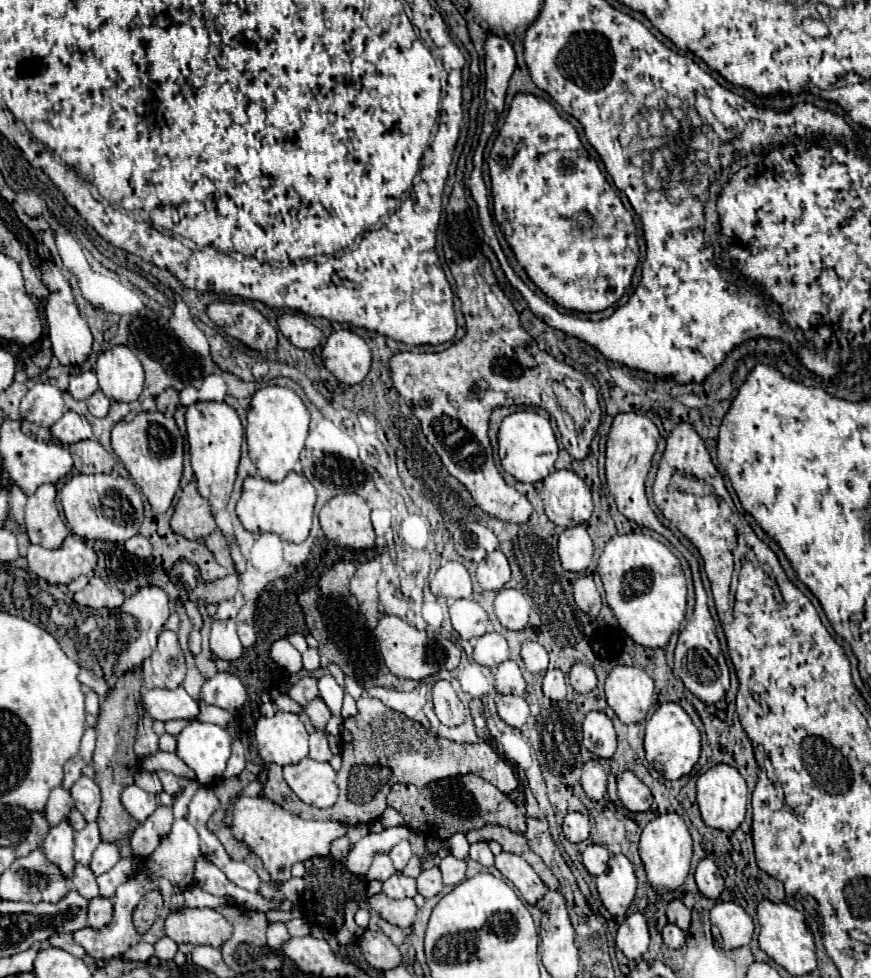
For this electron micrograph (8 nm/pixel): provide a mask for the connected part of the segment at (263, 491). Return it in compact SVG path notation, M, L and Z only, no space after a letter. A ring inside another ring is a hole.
M290 472L280 482L270 482L260 476L250 476L244 480L242 498L238 500L236 514L246 530L250 532L274 532L288 542L304 542L308 538L314 514L316 490L304 474Z

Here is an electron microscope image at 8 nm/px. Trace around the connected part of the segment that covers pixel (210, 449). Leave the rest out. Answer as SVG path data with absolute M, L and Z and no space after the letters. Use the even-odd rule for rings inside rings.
M196 402L186 410L186 426L188 426L186 436L190 444L190 462L198 482L198 492L206 496L212 504L212 510L218 512L220 508L226 508L236 480L240 446L244 440L244 428L240 416L226 402Z

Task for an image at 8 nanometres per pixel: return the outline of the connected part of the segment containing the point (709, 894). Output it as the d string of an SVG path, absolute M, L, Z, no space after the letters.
M710 858L700 860L694 876L696 876L698 890L700 890L706 898L718 898L720 892L724 890L724 878L720 876L718 866L716 866L714 860L710 860Z

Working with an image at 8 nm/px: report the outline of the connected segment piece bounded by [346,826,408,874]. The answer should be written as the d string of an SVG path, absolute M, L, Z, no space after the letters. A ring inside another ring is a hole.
M396 826L396 828L384 828L382 832L370 832L366 834L360 842L354 844L354 848L348 854L346 868L352 874L366 874L372 858L376 854L386 854L390 852L400 840L404 840L408 834L406 826Z

